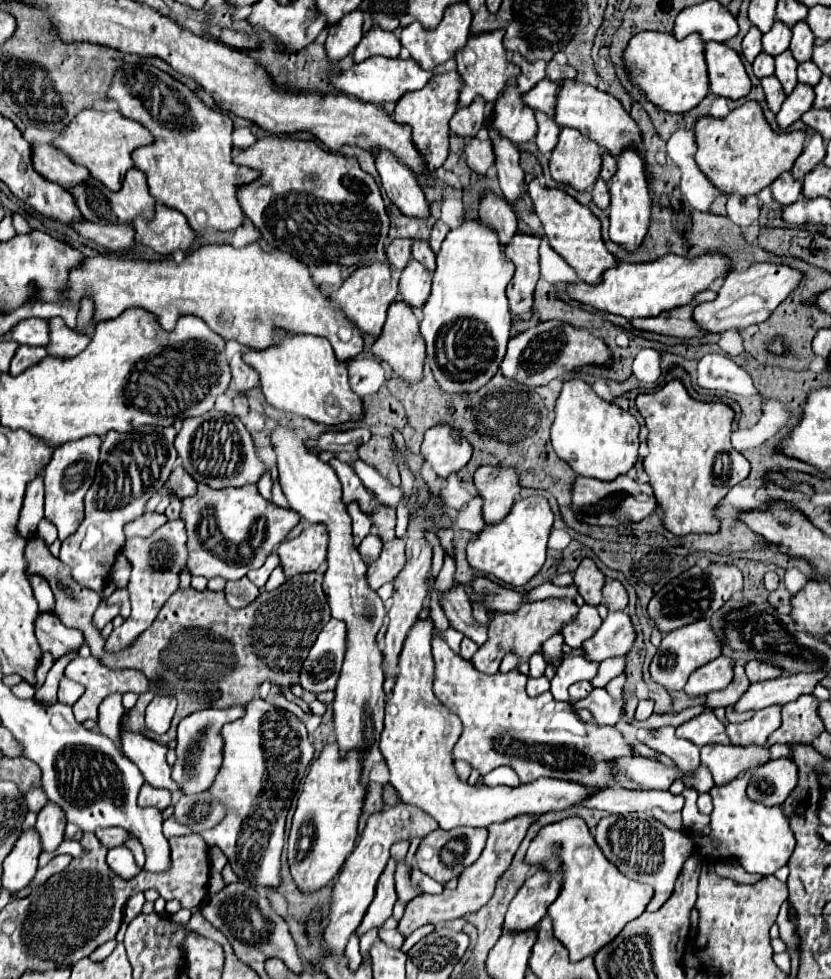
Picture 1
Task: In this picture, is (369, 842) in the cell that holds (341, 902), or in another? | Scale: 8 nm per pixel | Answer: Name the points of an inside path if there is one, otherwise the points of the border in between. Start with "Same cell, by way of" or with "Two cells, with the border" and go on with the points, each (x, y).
Same cell, by way of (360, 876)

